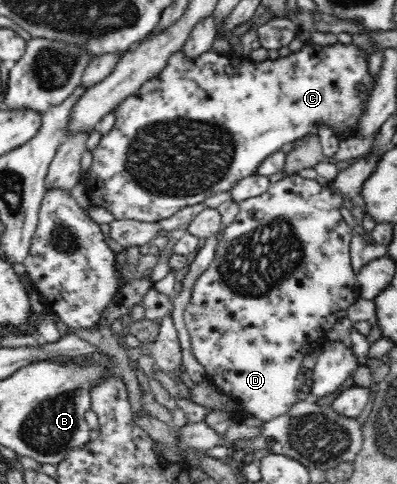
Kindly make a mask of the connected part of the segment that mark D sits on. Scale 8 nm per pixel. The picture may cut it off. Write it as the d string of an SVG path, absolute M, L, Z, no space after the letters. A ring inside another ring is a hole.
M297 173L273 182L267 193L244 199L240 203L239 213L225 229L215 248L214 260L201 275L196 277L184 311L185 327L190 335L193 355L205 368L206 379L210 380L211 385L215 385L219 391L232 397L247 417L263 422L271 421L275 417L285 415L298 402L298 390L295 385L297 385L297 375L301 373L303 357L307 357L317 347L323 347L328 342L327 333L335 327L335 323L339 319L347 317L347 309L360 298L360 291L357 287L350 258L350 244L354 235L352 234L352 227L347 225L339 214L340 205L341 196L333 194L329 190L328 184L320 186L316 180L305 179Z

